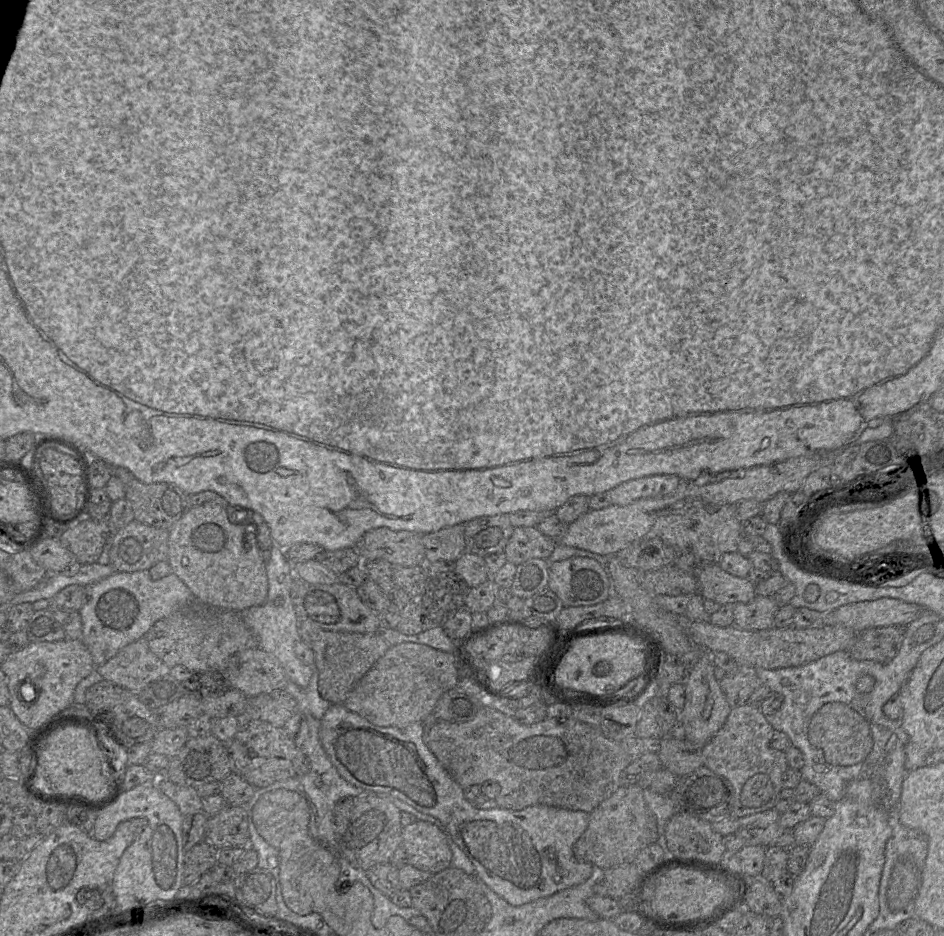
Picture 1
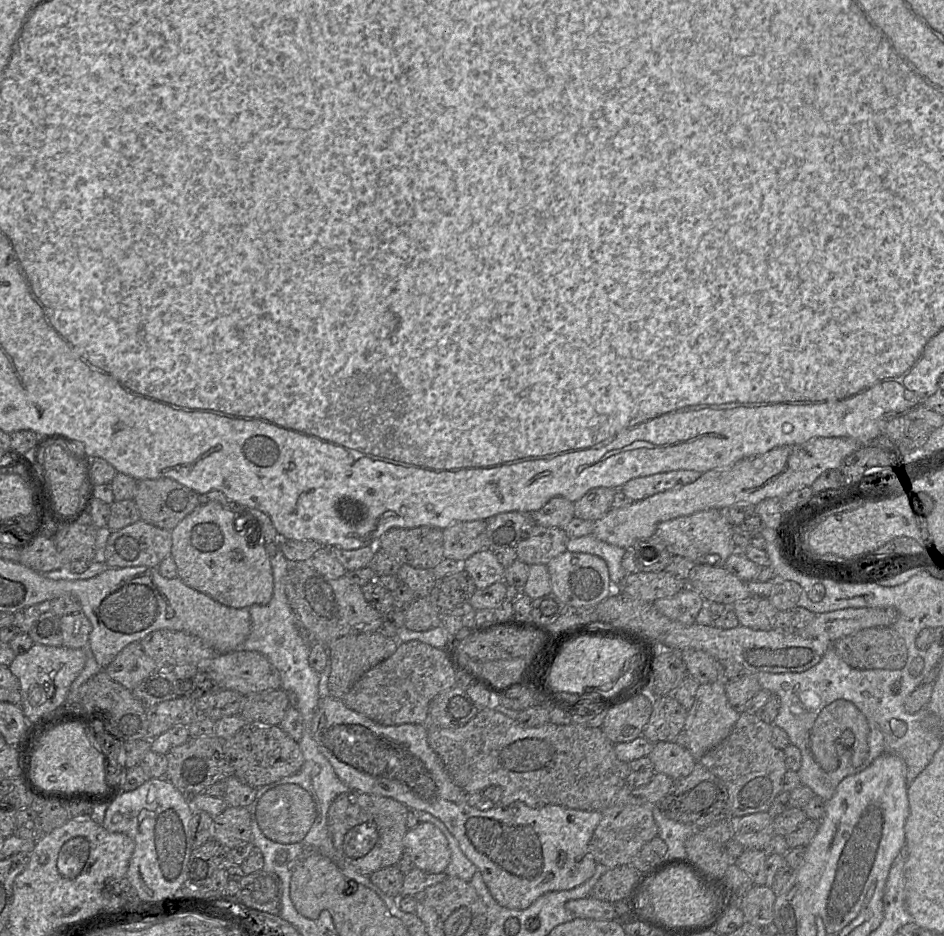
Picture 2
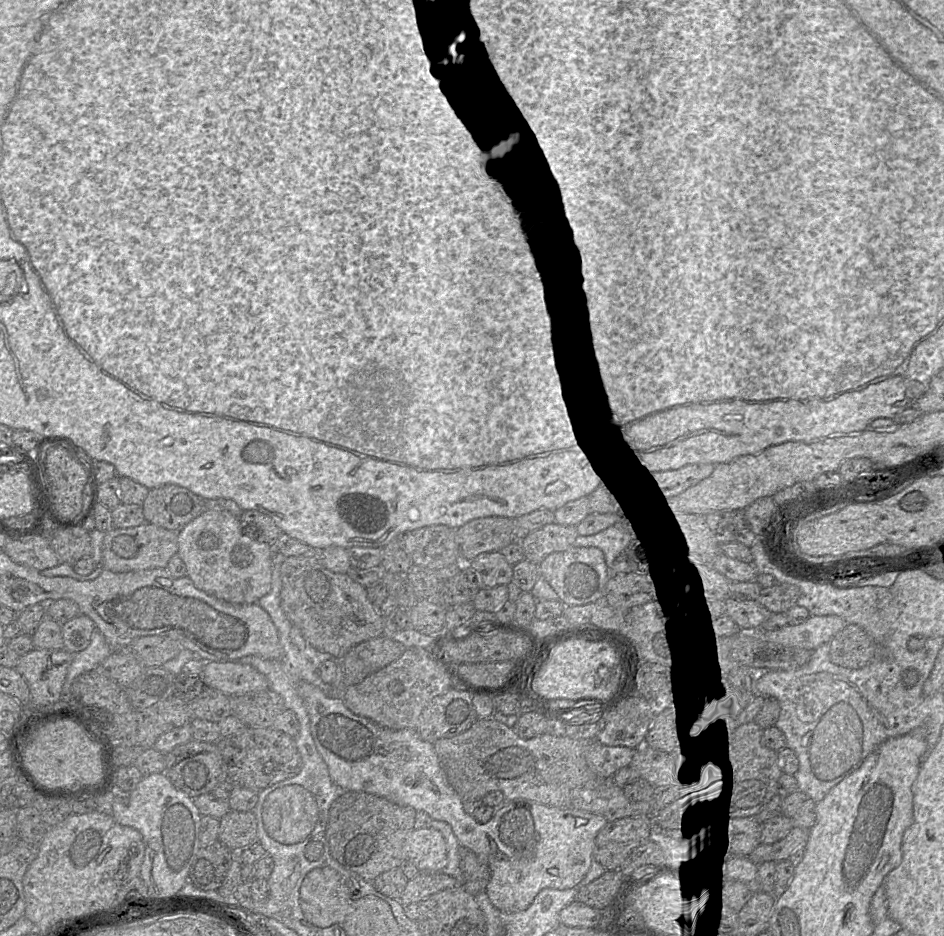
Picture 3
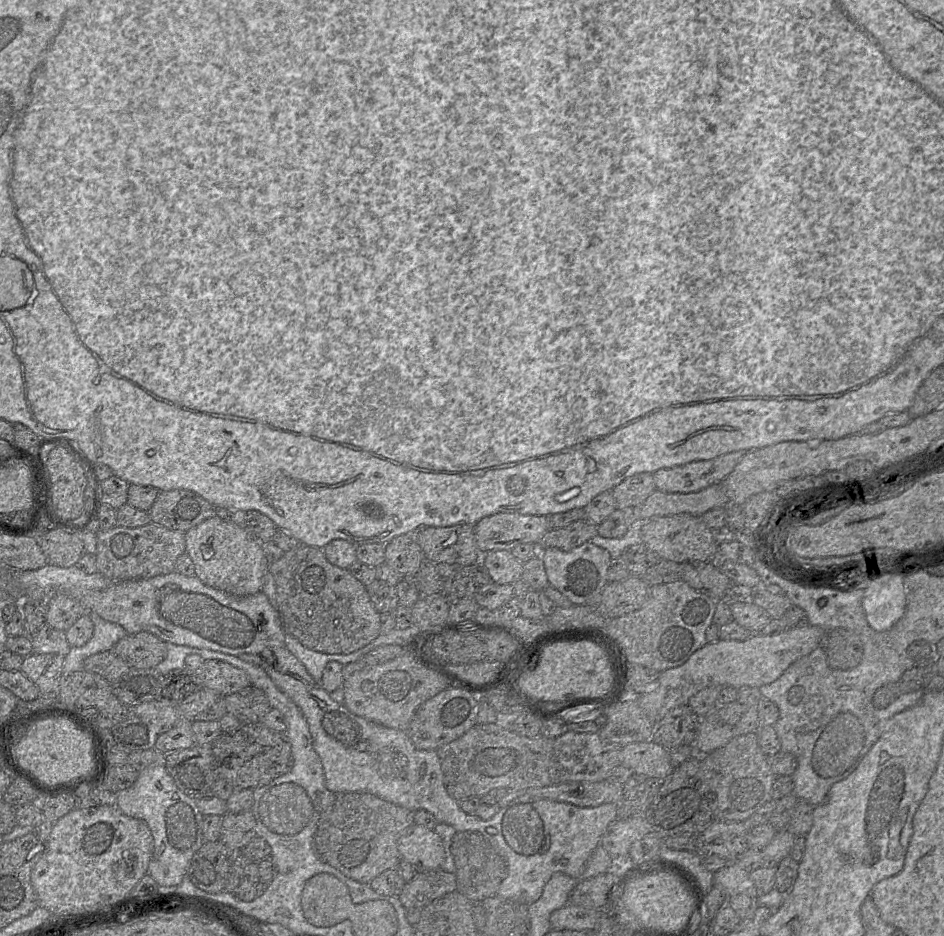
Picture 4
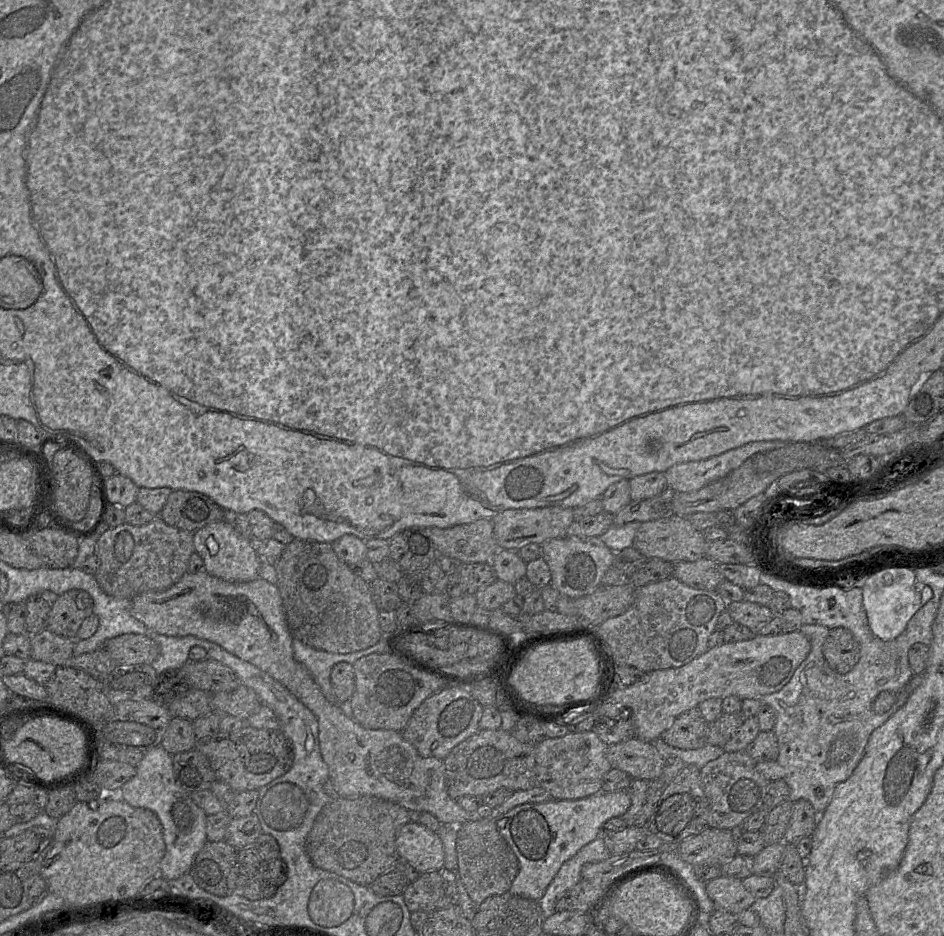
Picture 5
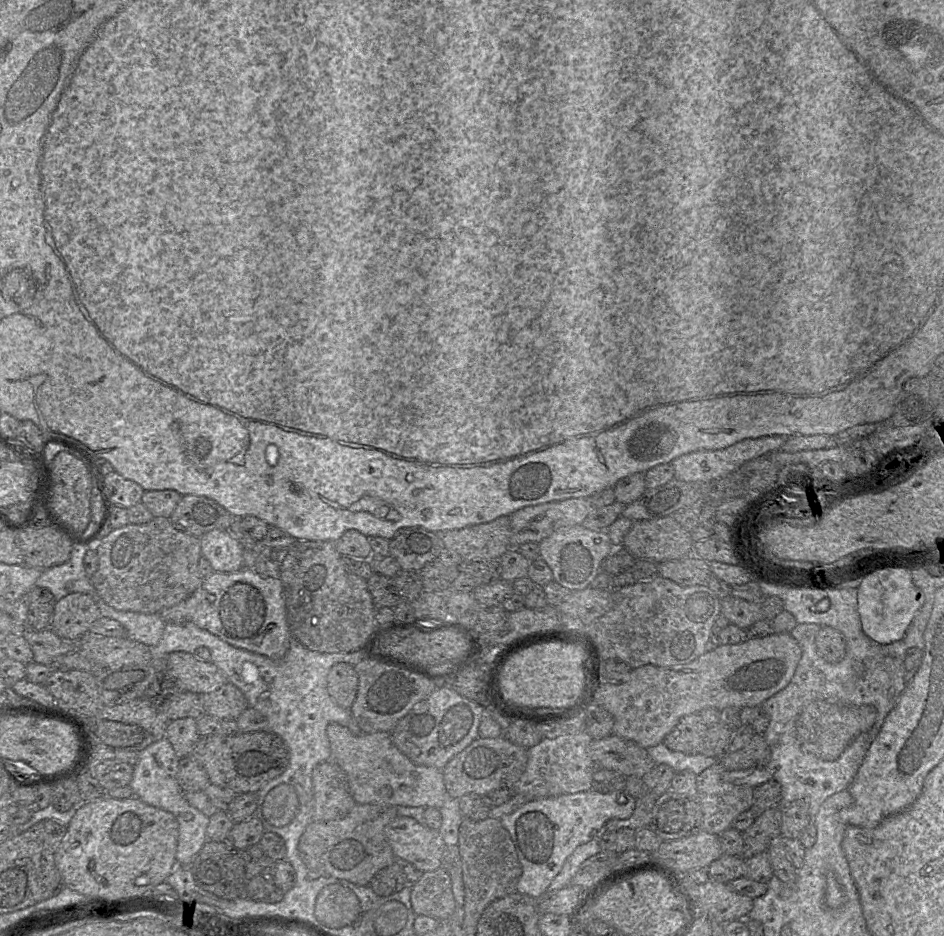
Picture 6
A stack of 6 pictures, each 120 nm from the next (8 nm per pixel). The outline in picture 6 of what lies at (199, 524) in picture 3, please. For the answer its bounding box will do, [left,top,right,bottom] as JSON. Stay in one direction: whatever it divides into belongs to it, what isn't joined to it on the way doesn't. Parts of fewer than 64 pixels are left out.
[200,529,244,573]

